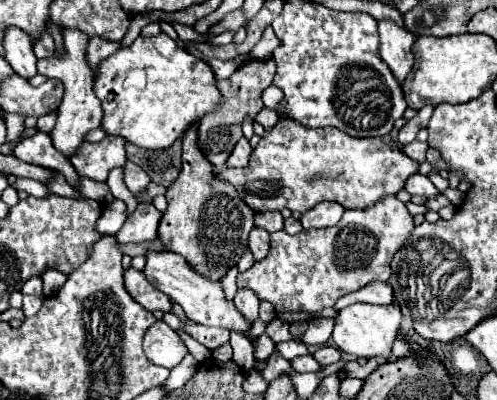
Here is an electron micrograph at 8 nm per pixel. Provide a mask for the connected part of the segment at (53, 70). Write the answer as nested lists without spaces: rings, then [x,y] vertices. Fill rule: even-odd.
[[[63,27],[61,33],[63,33],[63,53],[55,53],[49,59],[37,61],[37,69],[41,75],[49,79],[57,79],[65,87],[65,95],[63,95],[63,101],[57,113],[57,125],[51,131],[51,139],[57,151],[61,151],[65,157],[71,157],[75,149],[83,143],[83,137],[87,135],[87,131],[97,129],[101,125],[103,109],[101,109],[97,95],[93,93],[93,71],[87,63],[89,37],[83,35],[83,31],[75,31],[67,27]]]

